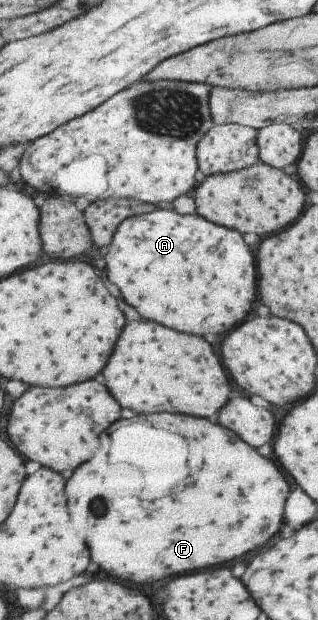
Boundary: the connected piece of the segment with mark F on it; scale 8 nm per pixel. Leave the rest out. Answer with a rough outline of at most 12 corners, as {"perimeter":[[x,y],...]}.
{"perimeter":[[137,414],[67,492],[153,584],[281,530],[291,490],[221,424]]}

